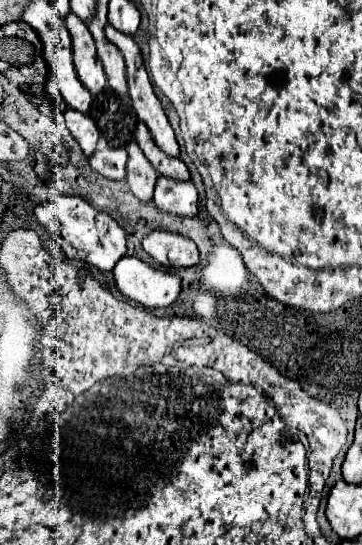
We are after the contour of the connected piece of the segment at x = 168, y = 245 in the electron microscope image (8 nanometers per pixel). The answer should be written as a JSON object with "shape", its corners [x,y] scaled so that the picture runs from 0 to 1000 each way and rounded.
{"shape":[[[470,424],[409,428],[392,442],[398,461],[453,490],[530,490],[547,483],[541,446]]]}

